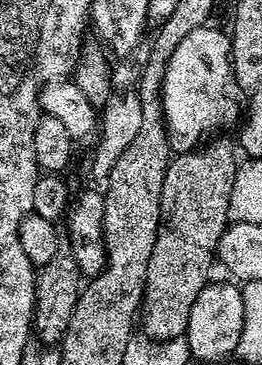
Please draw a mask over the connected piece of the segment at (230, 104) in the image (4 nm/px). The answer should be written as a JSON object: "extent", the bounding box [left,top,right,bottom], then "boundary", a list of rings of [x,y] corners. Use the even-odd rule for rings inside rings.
{"extent":[163,25,241,153],"boundary":[[[204,25],[193,29],[193,33],[189,33],[189,37],[185,37],[185,41],[177,45],[177,49],[173,49],[173,57],[169,57],[165,69],[163,122],[167,125],[167,136],[171,138],[171,149],[175,153],[198,148],[206,140],[203,139],[206,135],[211,135],[222,127],[233,126],[234,128],[241,119],[241,90],[231,58],[231,41],[226,30],[218,31],[217,28],[211,26]]]}

